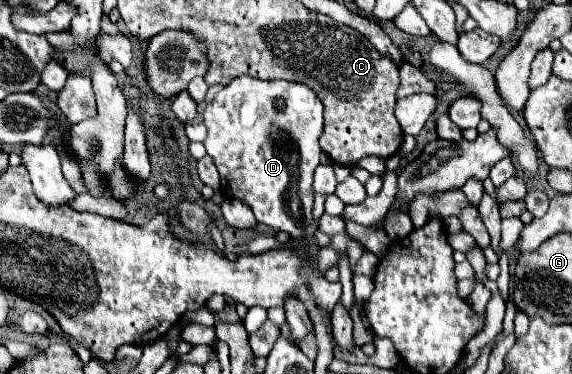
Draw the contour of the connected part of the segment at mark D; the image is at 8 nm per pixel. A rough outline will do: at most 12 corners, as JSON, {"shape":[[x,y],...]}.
{"shape":[[232,79],[204,107],[226,197],[316,261],[322,103]]}

